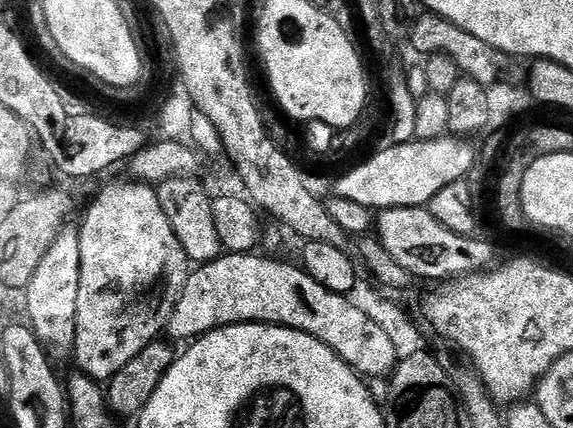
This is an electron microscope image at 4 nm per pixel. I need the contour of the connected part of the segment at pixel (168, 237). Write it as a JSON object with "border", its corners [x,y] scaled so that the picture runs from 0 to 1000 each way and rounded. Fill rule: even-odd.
{"border":[[[230,418],[185,435],[155,484],[140,554],[140,689],[133,696],[133,801],[126,836],[138,864],[173,895],[190,895],[222,848],[230,848],[258,801],[284,785],[304,713],[335,636],[314,558],[281,491],[274,444]]]}

